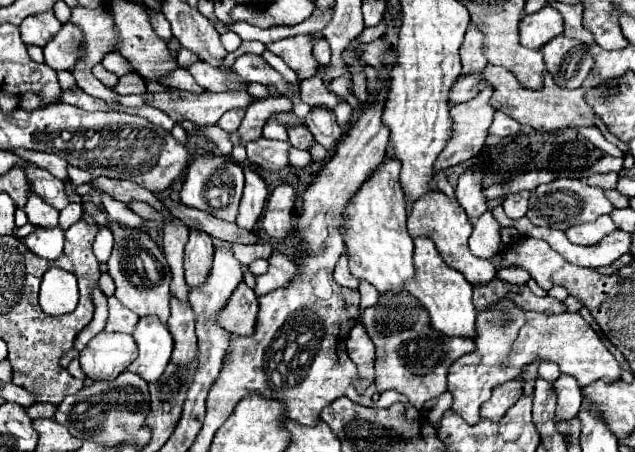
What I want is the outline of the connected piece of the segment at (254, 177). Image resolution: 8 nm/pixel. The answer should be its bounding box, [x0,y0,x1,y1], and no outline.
[236,170,268,232]

